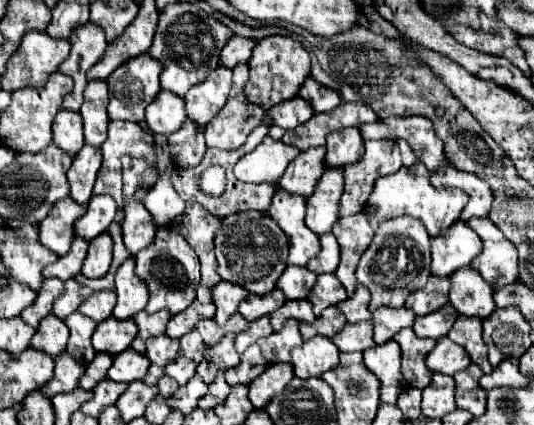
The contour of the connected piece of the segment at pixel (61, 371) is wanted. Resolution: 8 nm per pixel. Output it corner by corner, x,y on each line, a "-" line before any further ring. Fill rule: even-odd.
64,352
60,354
60,358
56,358
56,370
54,370
52,382
40,388
40,392
48,398
62,394
62,392
70,392
78,386
78,380
82,374
84,374
84,366
80,366
80,362
76,362
72,356

